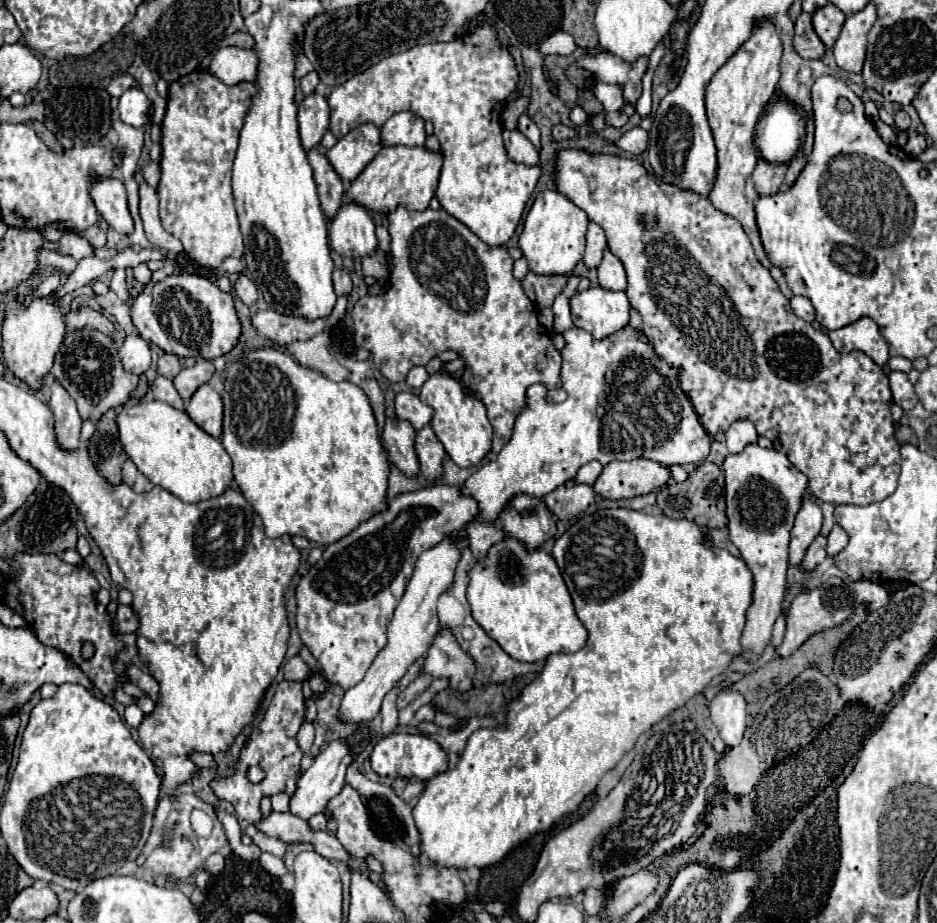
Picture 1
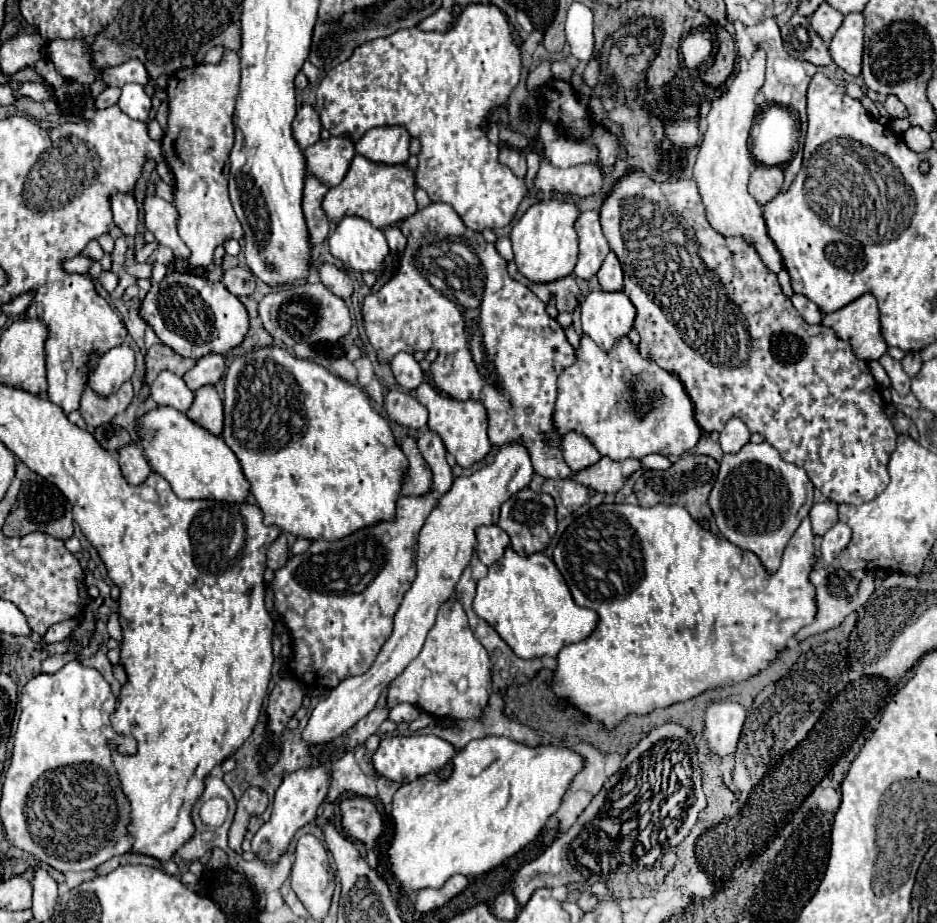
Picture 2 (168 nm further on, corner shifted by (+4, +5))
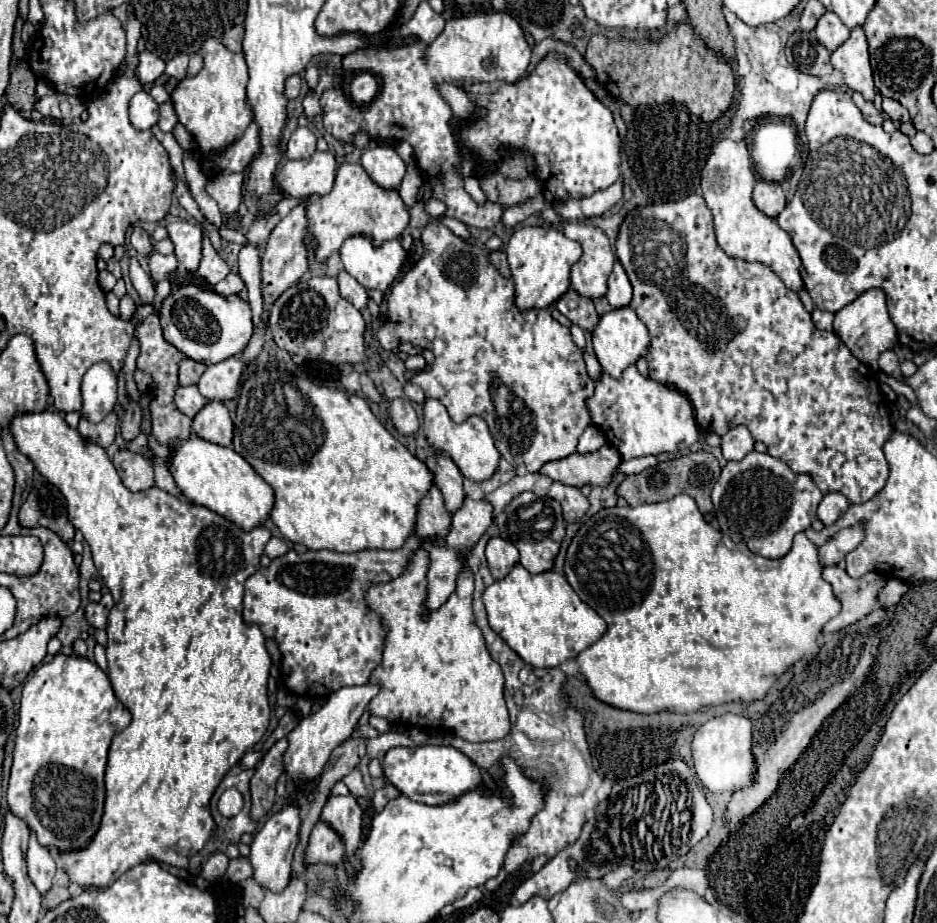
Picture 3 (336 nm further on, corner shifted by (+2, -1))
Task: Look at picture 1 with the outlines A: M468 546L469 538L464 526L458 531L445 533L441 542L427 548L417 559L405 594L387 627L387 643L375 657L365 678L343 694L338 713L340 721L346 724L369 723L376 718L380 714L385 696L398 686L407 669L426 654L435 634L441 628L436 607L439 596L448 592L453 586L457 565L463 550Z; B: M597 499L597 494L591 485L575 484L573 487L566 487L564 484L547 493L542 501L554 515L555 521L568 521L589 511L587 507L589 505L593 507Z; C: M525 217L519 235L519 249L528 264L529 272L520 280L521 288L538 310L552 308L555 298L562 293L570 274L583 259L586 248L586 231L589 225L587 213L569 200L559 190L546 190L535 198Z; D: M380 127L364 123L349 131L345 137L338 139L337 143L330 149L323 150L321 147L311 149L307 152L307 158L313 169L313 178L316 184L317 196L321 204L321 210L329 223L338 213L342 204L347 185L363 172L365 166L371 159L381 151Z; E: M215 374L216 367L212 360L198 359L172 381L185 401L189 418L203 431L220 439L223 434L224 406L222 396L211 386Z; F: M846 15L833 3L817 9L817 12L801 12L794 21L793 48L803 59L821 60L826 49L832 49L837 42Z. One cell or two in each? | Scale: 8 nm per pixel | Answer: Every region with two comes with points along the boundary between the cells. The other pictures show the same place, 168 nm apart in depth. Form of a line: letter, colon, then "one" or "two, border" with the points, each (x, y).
A: one
B: one
C: two, border (529, 272), (547, 275), (566, 274), (568, 276)
D: two, border (324, 150), (324, 156), (330, 166), (346, 185)
E: two, border (210, 383), (205, 382), (190, 397), (187, 404)
F: two, border (812, 14), (811, 23), (814, 32), (826, 48)

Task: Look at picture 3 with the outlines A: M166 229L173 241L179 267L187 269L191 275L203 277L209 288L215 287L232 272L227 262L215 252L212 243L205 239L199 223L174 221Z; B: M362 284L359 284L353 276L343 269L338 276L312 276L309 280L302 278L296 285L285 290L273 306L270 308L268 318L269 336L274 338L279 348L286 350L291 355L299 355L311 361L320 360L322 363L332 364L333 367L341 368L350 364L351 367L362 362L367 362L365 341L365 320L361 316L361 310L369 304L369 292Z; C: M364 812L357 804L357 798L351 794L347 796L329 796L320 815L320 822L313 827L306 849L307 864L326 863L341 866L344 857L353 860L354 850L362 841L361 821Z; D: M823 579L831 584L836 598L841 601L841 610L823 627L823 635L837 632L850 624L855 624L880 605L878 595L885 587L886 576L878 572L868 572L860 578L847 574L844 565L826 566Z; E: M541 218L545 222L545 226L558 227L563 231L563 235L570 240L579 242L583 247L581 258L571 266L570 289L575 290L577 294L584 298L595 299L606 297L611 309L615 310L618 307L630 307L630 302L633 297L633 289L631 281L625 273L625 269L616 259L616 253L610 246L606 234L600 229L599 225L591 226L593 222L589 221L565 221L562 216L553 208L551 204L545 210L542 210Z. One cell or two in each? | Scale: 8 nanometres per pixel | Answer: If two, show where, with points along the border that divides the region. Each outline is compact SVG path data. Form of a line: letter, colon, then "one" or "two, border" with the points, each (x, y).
A: two, border (205, 239), (202, 245), (201, 261), (195, 273)
B: two, border (338, 276), (339, 293), (360, 311)
C: two, border (320, 821), (330, 825), (339, 835), (343, 842), (344, 854), (346, 856)
D: one
E: two, border (616, 259), (607, 278), (606, 296)

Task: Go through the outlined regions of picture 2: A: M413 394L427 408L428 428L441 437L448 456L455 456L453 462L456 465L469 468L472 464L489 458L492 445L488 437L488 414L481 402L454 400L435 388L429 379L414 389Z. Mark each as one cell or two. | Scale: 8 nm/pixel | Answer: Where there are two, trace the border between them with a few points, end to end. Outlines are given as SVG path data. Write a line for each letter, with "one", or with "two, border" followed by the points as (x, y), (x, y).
A: one

